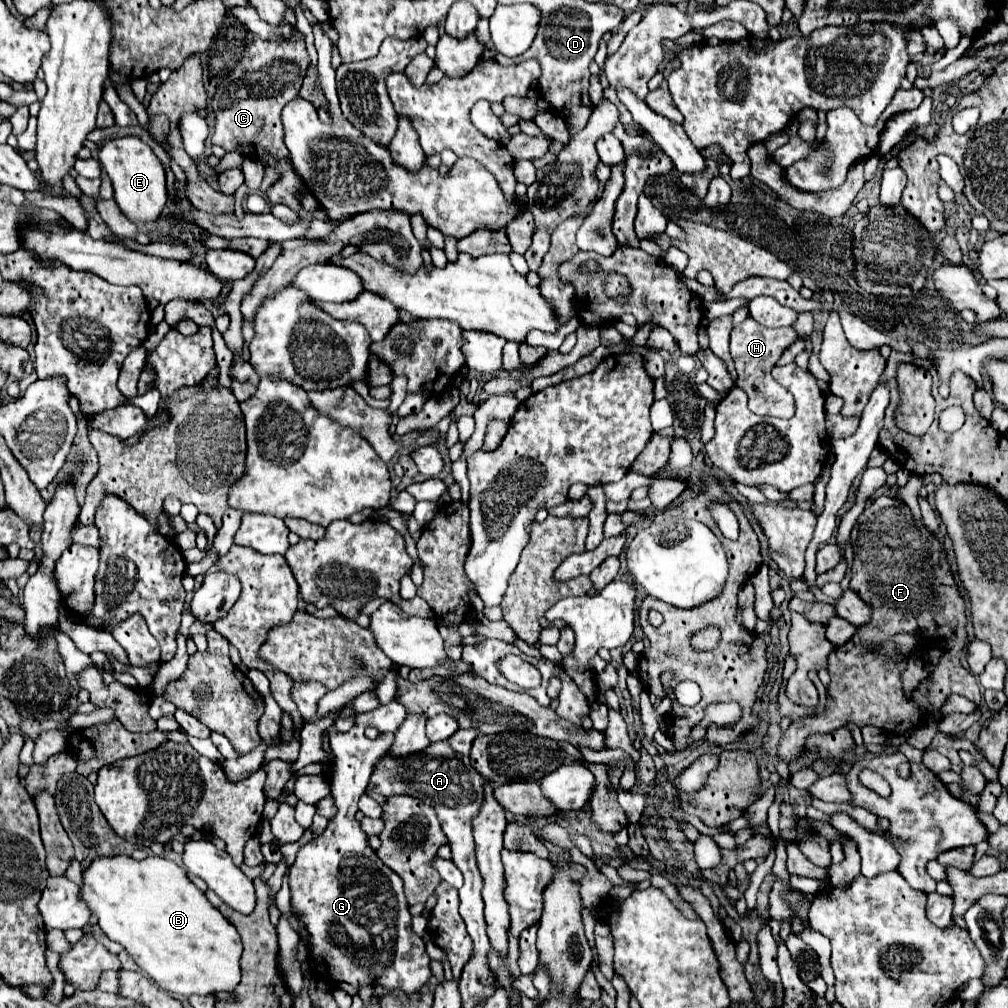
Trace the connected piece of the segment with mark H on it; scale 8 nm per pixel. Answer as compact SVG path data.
M750 316L738 324L732 330L730 338L730 354L736 364L738 380L736 386L742 388L748 394L748 408L758 416L776 416L776 418L792 418L794 414L794 396L782 388L780 384L774 384L774 378L770 376L772 366L780 358L780 354L798 340L796 332L788 328L764 328L758 322L754 322Z

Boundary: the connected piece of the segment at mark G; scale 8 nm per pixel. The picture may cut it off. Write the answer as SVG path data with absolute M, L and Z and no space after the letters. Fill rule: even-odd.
M356 724L346 734L330 728L328 736L336 756L332 796L338 814L320 836L298 850L296 862L290 868L292 912L306 924L310 936L310 968L330 988L346 982L352 986L382 986L388 992L402 990L414 994L430 980L430 956L426 954L424 940L412 930L412 916L400 876L368 846L368 836L354 818L358 798L366 792L372 768L390 750L394 734L380 734L376 740L370 740L364 728ZM346 936L356 950L346 950Z

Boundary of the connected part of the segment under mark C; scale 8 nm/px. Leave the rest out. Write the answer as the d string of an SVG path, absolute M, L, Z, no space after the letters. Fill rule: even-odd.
M296 38L294 42L252 44L210 98L210 108L216 116L210 142L222 146L226 152L238 152L240 146L242 156L248 160L260 160L264 154L286 158L288 148L282 140L284 130L280 112L292 98L298 96L308 66L310 58L302 38Z

